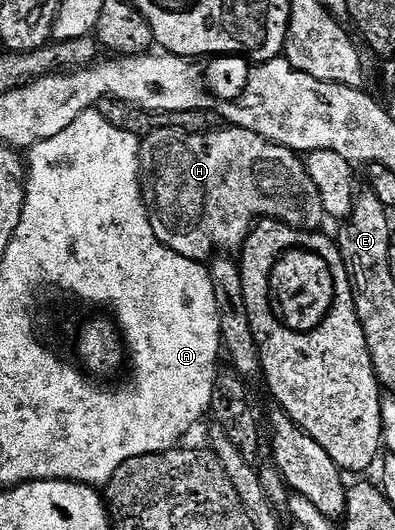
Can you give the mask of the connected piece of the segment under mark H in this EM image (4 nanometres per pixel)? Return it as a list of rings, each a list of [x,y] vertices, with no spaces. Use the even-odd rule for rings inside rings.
[[[161,126],[153,127],[151,131],[152,130],[153,132],[150,133],[148,137],[145,135],[140,141],[140,187],[144,194],[144,205],[148,211],[150,226],[154,226],[154,234],[156,237],[170,250],[182,254],[182,258],[190,258],[191,260],[199,260],[201,262],[207,261],[214,252],[212,251],[212,244],[214,247],[220,248],[216,250],[230,250],[226,248],[239,250],[243,248],[244,239],[246,239],[248,233],[252,231],[253,224],[265,218],[280,220],[284,224],[289,224],[295,228],[305,230],[319,229],[321,227],[320,223],[325,223],[326,217],[324,207],[322,206],[322,198],[310,178],[307,163],[305,163],[297,153],[282,147],[281,144],[270,142],[256,133],[251,133],[250,130],[231,126],[224,126],[219,130],[211,130],[204,133],[186,133],[180,129],[166,129]]]

